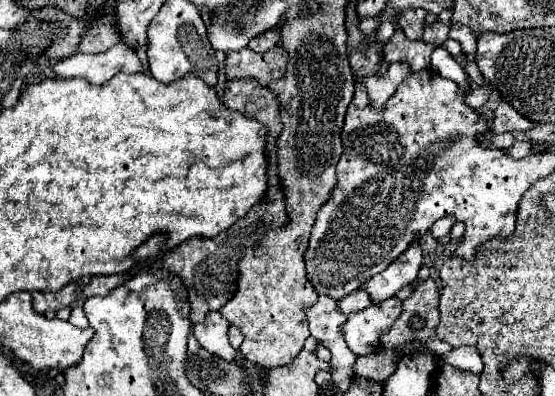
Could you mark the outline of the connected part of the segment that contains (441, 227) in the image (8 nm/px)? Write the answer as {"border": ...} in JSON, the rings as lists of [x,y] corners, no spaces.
{"border":[[[439,218],[439,220],[437,220],[433,226],[431,226],[431,230],[433,230],[433,236],[435,236],[435,238],[447,236],[447,234],[449,234],[449,230],[451,230],[451,226],[453,226],[451,218]]]}

